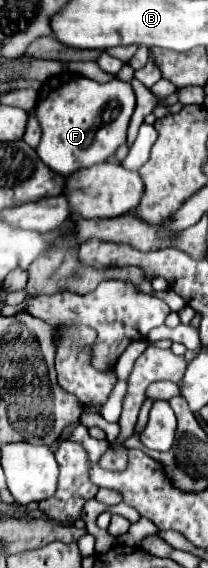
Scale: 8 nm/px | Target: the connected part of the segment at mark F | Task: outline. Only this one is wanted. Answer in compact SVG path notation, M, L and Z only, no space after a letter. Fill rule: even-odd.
M69 74L62 84L58 77L53 77L42 87L39 102L33 108L33 116L37 116L43 130L43 142L37 146L37 154L53 172L61 176L101 164L125 144L133 110L135 94L129 82L111 80L99 84L85 76ZM54 88L57 90L49 92Z

